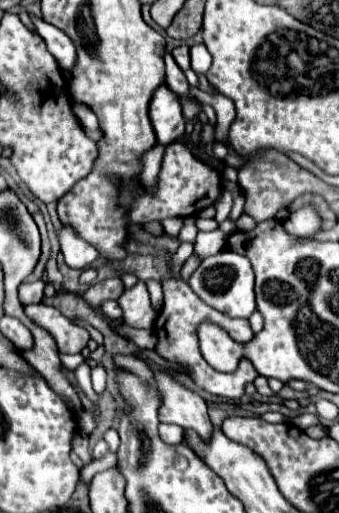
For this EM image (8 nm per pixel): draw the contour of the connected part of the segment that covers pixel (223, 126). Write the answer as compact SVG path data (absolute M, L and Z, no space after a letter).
M191 88L190 90L200 102L213 107L217 118L215 138L225 142L230 125L236 118L233 101L220 93L208 95L198 88Z

